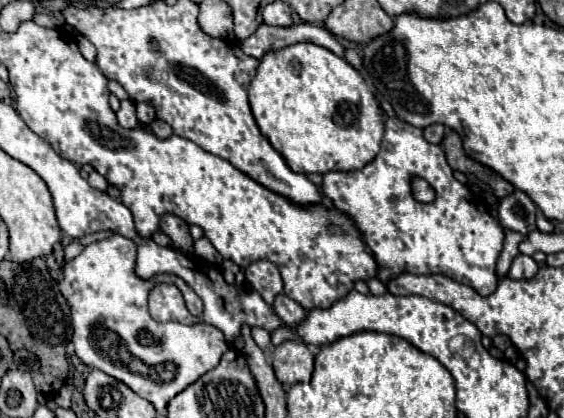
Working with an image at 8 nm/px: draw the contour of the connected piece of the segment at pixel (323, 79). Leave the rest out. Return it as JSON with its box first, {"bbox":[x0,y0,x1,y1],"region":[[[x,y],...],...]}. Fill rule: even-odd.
{"bbox":[249,42,383,174],"region":[[[303,42],[267,52],[249,86],[249,104],[261,134],[299,174],[325,174],[331,170],[359,170],[375,158],[383,140],[383,114],[361,74],[331,50]]]}

